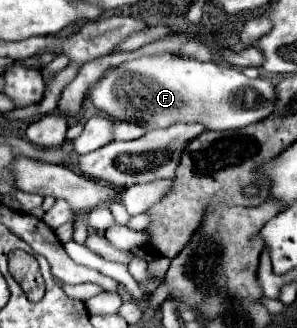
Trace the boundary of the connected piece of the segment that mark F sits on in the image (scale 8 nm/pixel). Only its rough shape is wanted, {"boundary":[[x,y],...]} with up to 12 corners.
{"boundary":[[172,54],[110,68],[104,116],[236,130],[266,120],[276,86]]}

